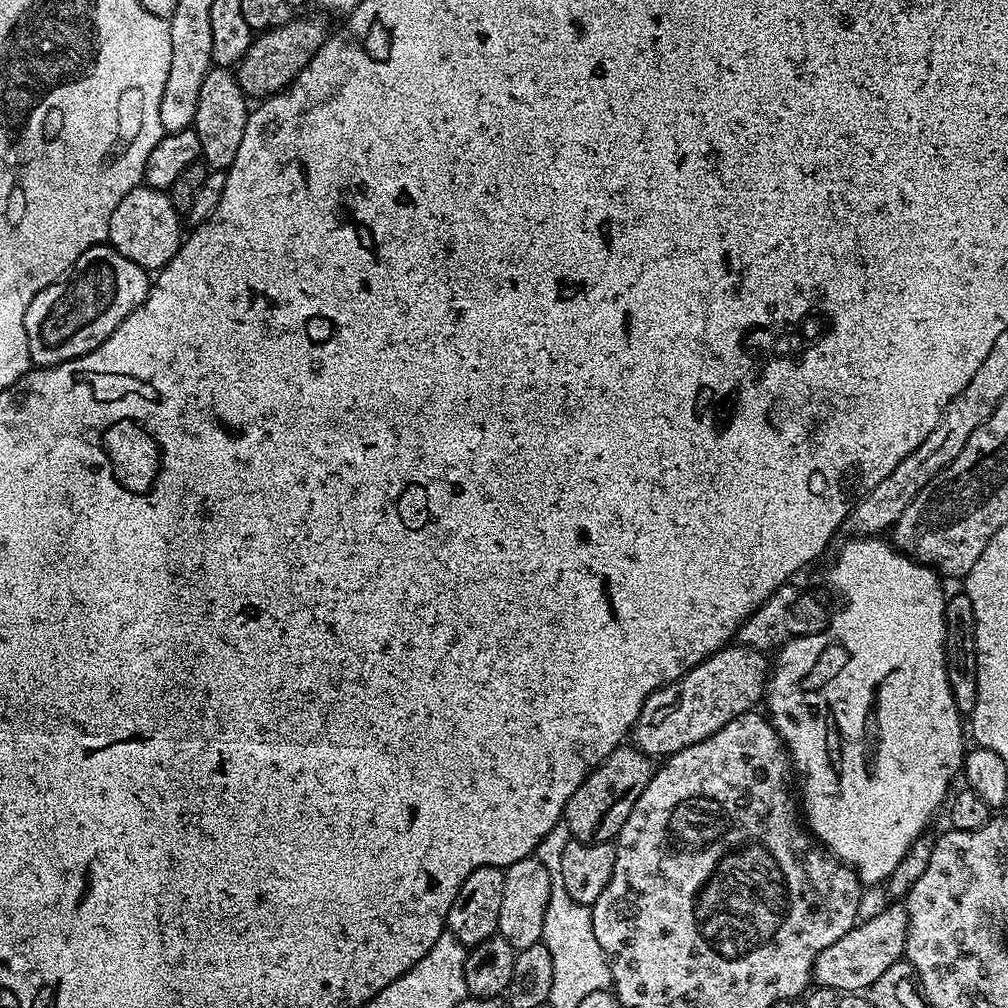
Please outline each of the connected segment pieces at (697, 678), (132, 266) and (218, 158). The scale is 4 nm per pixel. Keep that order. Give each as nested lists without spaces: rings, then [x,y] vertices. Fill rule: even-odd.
[[[732,647],[721,648],[690,669],[675,684],[659,688],[646,698],[636,720],[635,747],[653,758],[670,757],[686,746],[710,738],[710,734],[726,726],[726,722],[753,711],[756,703],[765,699],[770,675],[769,657],[753,648]]]
[[[107,243],[86,250],[70,271],[39,292],[26,310],[24,325],[33,365],[61,364],[102,346],[122,321],[144,304],[149,287],[149,273]]]
[[[212,67],[198,94],[198,110],[194,114],[194,130],[198,134],[203,163],[212,170],[226,170],[238,158],[238,145],[246,134],[249,101],[240,88],[237,73],[227,68]]]

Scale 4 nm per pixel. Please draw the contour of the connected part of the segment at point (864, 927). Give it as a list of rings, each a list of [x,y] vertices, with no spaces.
[[[892,902],[878,918],[861,920],[856,927],[842,934],[838,942],[826,946],[818,954],[812,967],[812,978],[817,985],[835,988],[840,994],[860,994],[878,982],[894,962],[904,956],[908,933],[908,910],[903,903]]]

